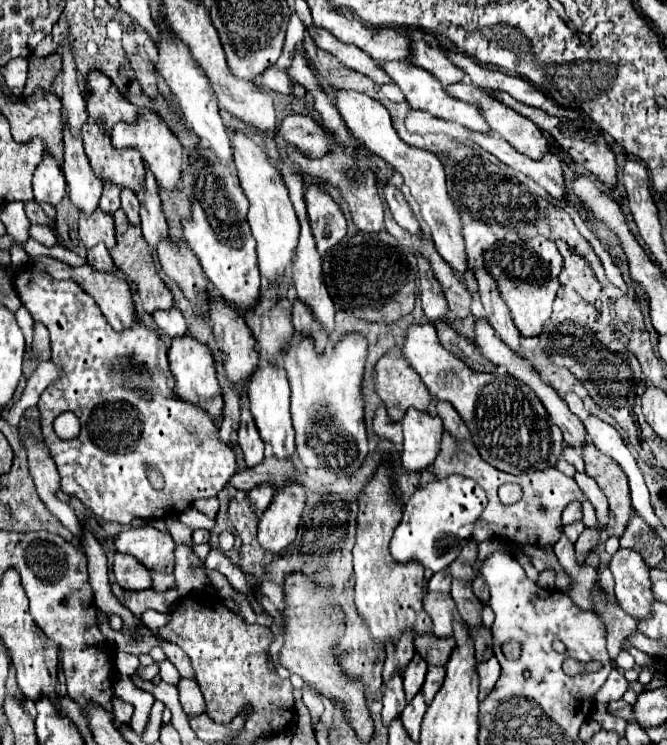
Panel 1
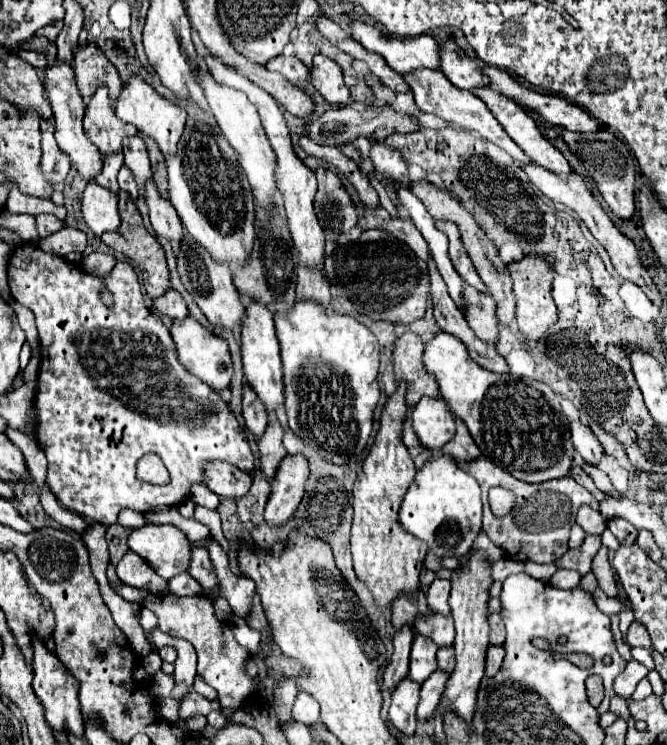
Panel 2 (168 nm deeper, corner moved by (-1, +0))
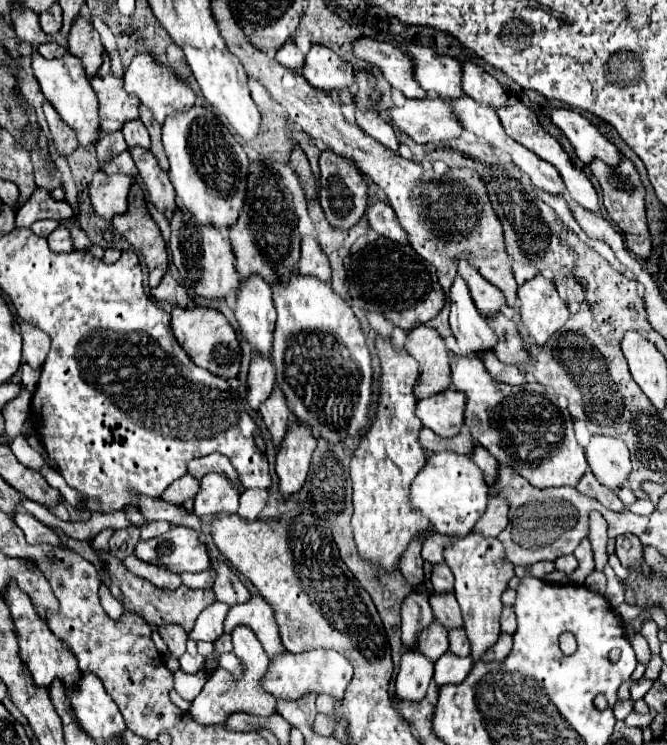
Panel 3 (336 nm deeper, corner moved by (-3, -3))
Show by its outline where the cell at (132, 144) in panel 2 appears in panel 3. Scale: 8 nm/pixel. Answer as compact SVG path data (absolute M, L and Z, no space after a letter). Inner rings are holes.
M137 119L137 121L131 121L131 123L125 123L123 125L123 135L125 135L125 141L127 141L127 147L143 147L143 149L149 149L149 133L147 129L143 127L143 123Z

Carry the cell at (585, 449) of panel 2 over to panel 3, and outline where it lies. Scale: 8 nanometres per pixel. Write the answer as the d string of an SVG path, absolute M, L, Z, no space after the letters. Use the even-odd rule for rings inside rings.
M595 435L585 447L585 453L593 475L609 489L619 489L631 473L629 451L619 439Z

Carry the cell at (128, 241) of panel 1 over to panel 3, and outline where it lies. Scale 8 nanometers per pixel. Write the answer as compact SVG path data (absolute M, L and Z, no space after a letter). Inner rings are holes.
M135 181L129 191L129 209L125 215L113 219L113 231L121 235L133 251L141 253L149 267L149 287L155 289L167 273L167 247L157 223L151 219L143 191Z

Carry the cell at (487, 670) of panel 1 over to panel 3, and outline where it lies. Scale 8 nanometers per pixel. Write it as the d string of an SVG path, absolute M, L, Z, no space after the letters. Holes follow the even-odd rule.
M501 633L499 635L499 641L495 643L495 647L491 647L491 651L487 651L487 655L483 655L483 661L485 663L491 663L491 661L503 661L511 651L511 635L505 635Z

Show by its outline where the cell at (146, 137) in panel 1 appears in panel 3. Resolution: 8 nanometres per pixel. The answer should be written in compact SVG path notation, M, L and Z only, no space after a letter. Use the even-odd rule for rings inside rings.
M141 53L131 61L123 77L123 87L129 95L135 95L141 101L141 105L145 105L153 113L159 125L165 123L167 115L189 111L195 105L195 93L191 91L191 87L185 81L177 79L177 75L169 67L163 67L157 61L153 61L147 53Z

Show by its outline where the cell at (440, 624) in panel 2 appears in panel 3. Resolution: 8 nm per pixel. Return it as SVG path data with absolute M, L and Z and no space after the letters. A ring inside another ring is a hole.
M451 593L451 595L431 595L429 605L431 605L431 609L433 609L435 621L441 623L447 631L463 627L461 611L459 611L459 605L457 605L453 593Z

